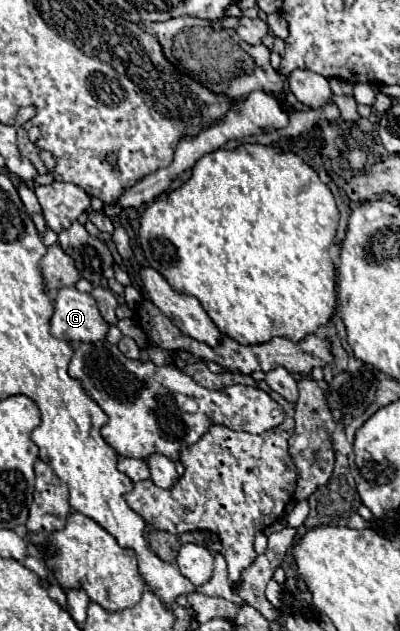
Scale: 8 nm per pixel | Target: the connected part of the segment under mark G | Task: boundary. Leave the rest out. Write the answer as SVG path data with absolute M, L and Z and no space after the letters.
M62 287L58 289L58 295L54 299L54 315L50 319L50 333L68 343L96 343L102 341L108 333L110 325L104 323L104 319L98 313L96 301L90 293L82 293L76 287Z

